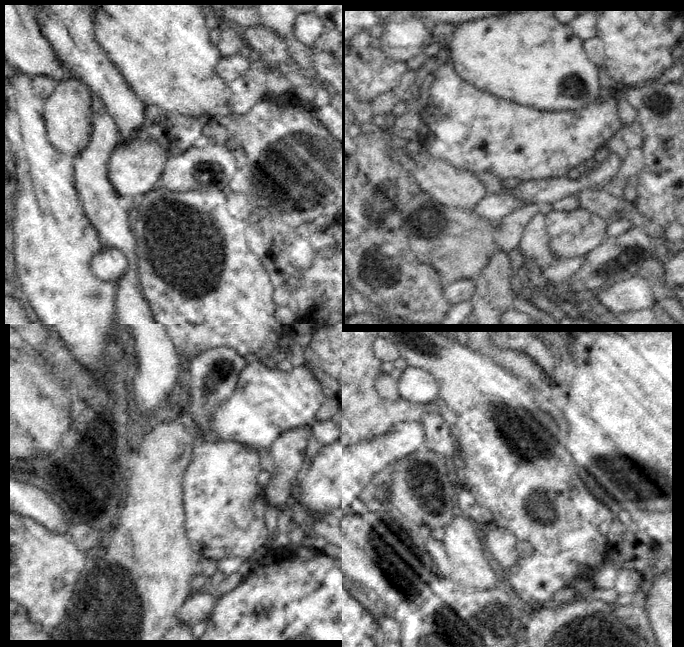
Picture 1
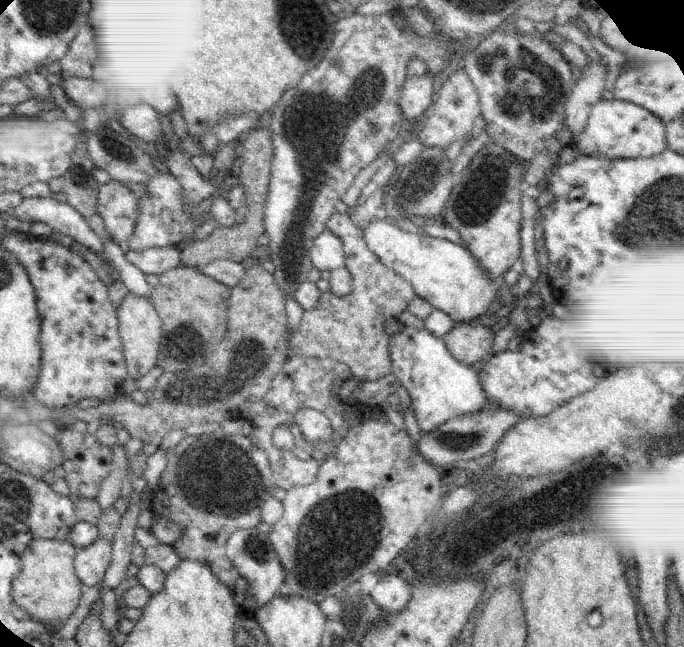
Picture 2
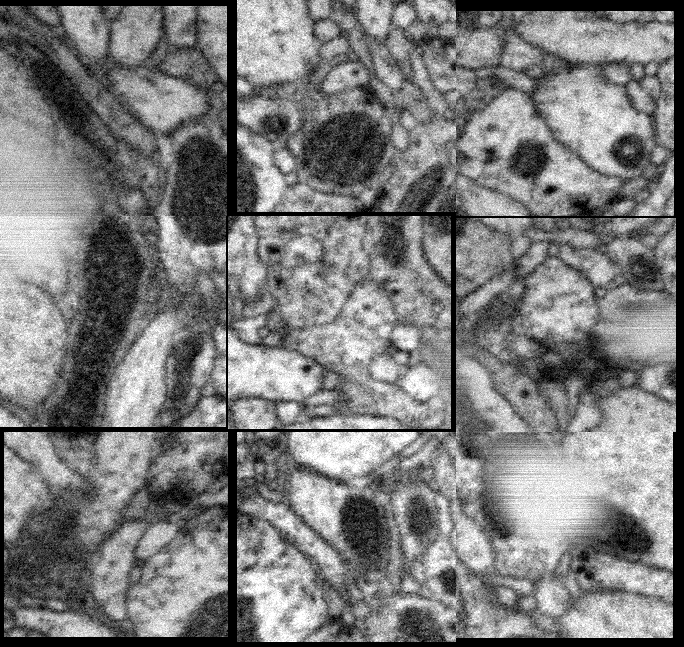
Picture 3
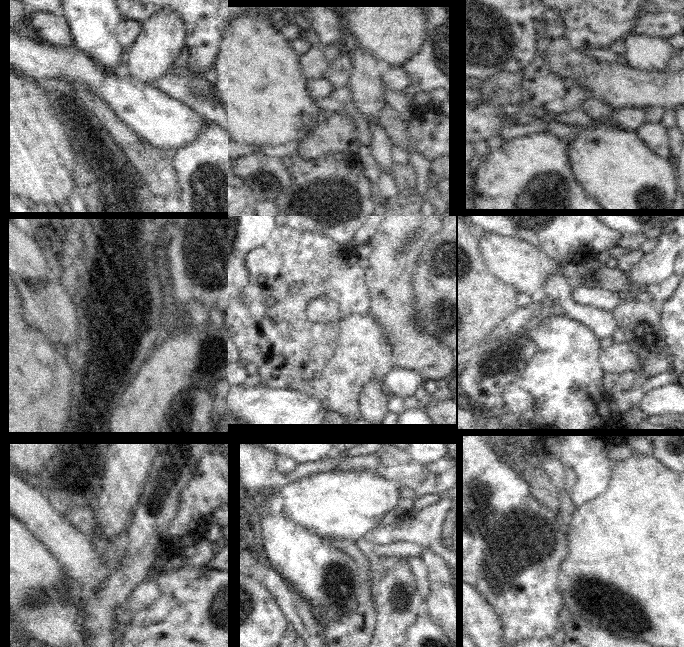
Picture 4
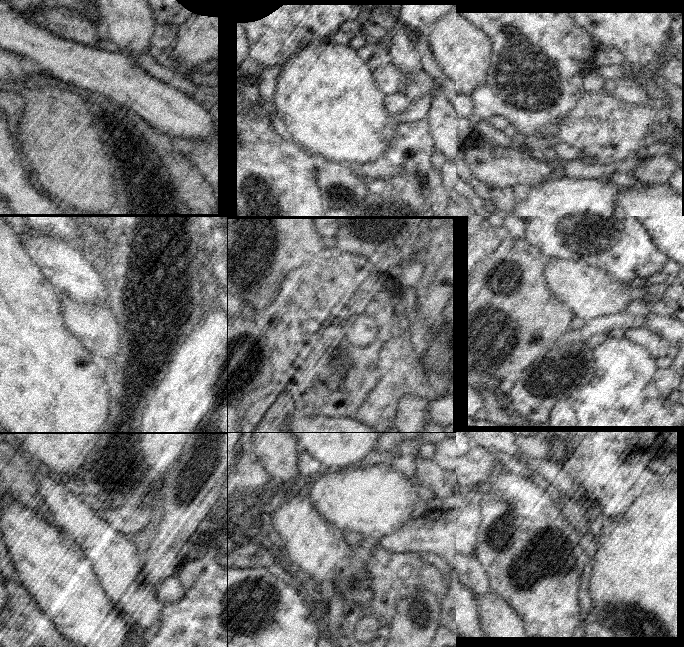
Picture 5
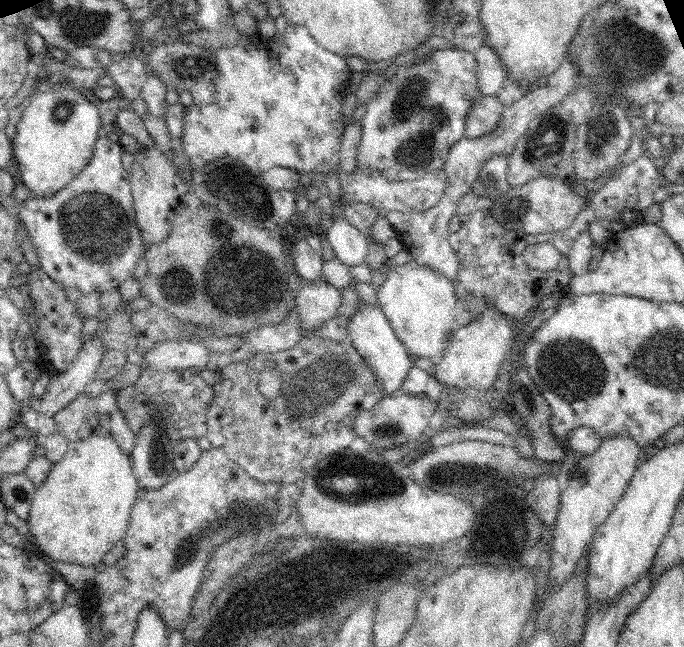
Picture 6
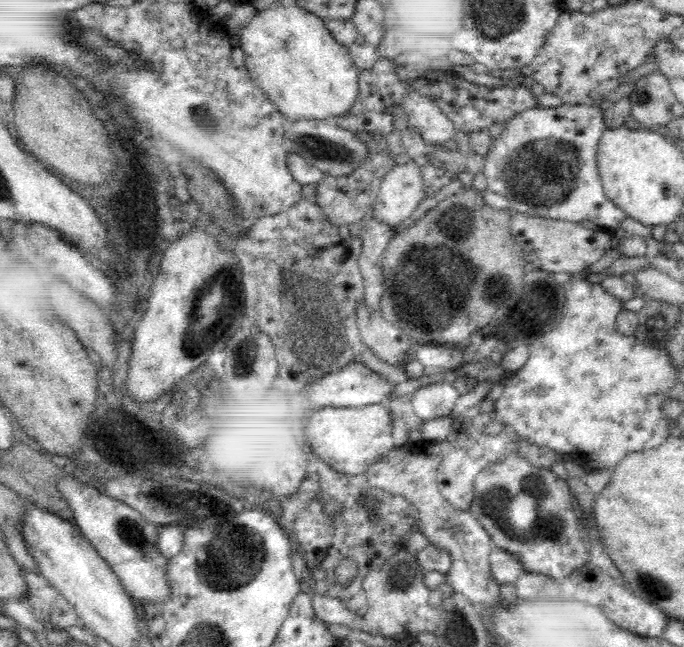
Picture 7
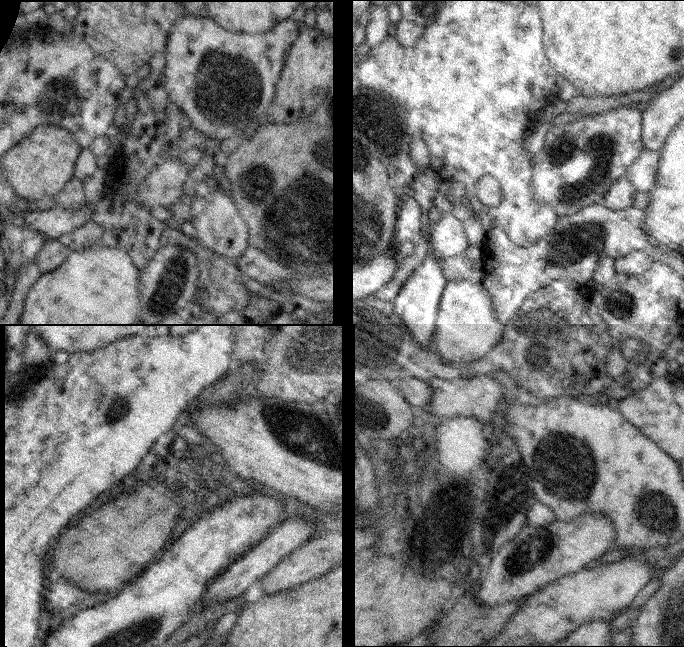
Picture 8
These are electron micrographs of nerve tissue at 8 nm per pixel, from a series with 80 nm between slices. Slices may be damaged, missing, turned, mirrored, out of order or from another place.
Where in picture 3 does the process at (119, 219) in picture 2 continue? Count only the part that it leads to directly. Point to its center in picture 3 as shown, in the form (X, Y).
(594, 264)

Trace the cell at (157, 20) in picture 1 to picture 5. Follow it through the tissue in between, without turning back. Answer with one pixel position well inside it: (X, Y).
(329, 98)

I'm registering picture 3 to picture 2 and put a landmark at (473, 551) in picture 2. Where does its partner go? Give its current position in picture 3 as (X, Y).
(104, 279)

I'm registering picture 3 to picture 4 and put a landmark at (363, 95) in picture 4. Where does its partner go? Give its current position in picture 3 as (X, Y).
(375, 36)

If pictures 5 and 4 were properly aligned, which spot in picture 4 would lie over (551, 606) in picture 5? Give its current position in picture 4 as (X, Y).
(533, 598)

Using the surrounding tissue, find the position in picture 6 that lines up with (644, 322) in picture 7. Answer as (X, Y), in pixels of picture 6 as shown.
(197, 78)

